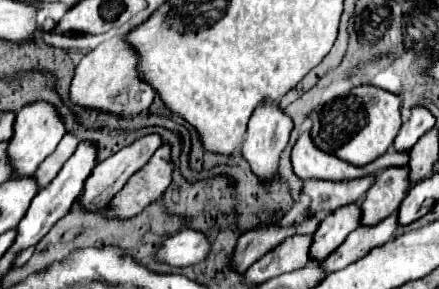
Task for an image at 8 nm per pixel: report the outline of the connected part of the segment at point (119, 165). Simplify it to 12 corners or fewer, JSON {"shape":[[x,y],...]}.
{"shape":[[148,134],[98,162],[80,202],[106,206],[162,144]]}

